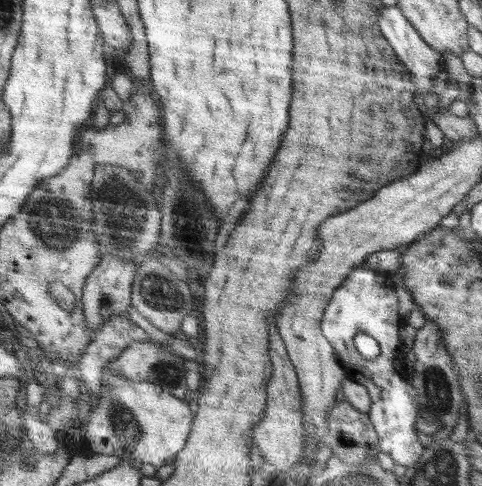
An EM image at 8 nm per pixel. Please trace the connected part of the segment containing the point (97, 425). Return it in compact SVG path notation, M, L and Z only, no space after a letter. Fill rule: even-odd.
M106 364L102 368L102 388L96 400L97 403L91 404L90 413L85 417L87 424L84 431L90 443L89 454L130 458L140 464L154 465L157 469L170 462L175 462L175 456L184 448L193 424L192 412L185 399L172 396L150 382L134 384L133 381L124 380L122 376L116 376L114 372L110 372Z

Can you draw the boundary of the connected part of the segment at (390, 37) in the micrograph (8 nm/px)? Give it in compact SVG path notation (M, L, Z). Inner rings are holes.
M382 4L380 11L378 11L378 26L380 26L380 32L382 32L384 38L394 49L398 59L408 67L410 77L412 77L412 83L416 85L418 94L424 93L426 96L428 93L432 93L432 78L436 76L438 72L445 70L442 54L436 52L430 44L426 44L426 42L422 40L416 28L408 22L408 19L397 6L391 7Z

